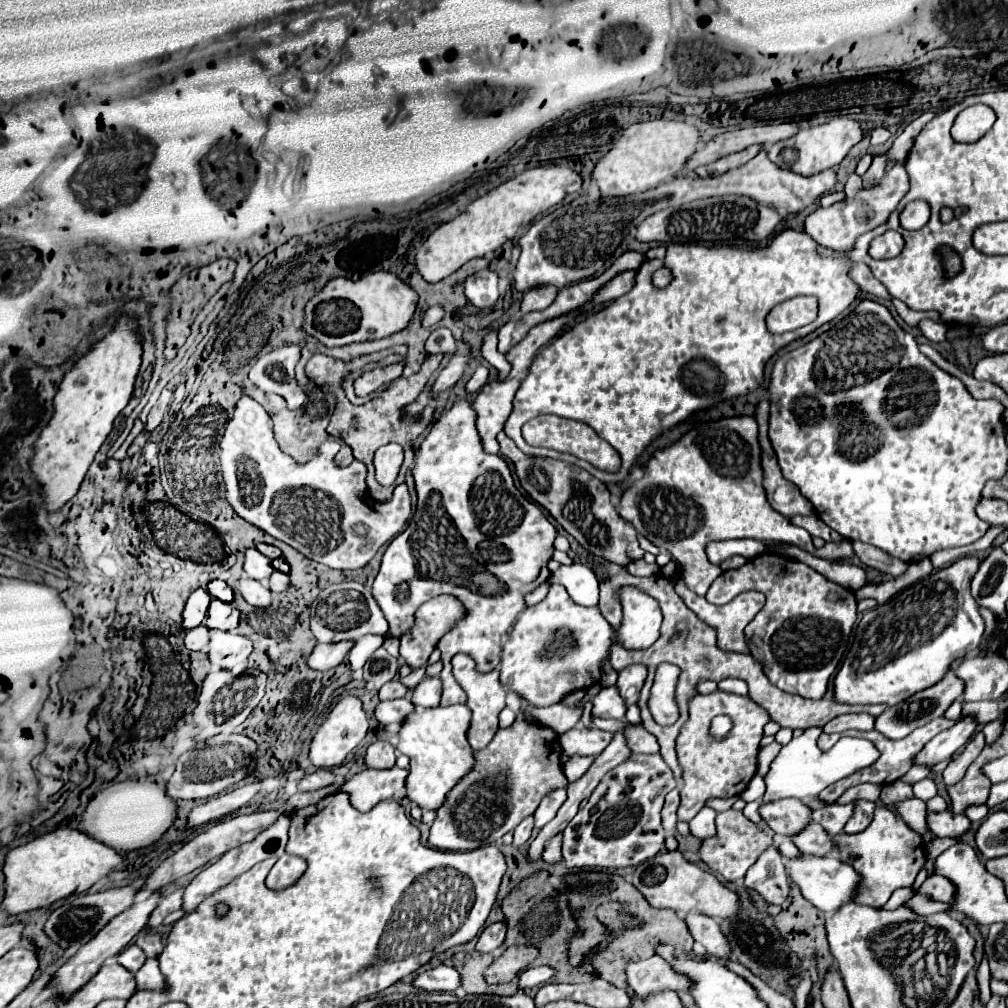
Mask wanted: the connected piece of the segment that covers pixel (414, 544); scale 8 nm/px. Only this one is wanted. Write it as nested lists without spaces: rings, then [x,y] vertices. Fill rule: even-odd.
[[[456,400],[452,408],[432,424],[420,444],[412,476],[418,494],[416,522],[410,522],[384,552],[372,596],[390,624],[390,634],[396,638],[402,630],[412,626],[414,612],[420,604],[442,594],[456,596],[464,604],[466,616],[440,638],[438,648],[444,664],[440,672],[440,704],[466,704],[466,692],[452,676],[452,656],[468,654],[476,662],[478,672],[490,672],[500,664],[502,636],[510,630],[518,612],[524,610],[524,592],[540,586],[550,576],[546,564],[554,552],[552,542],[556,528],[548,522],[544,510],[534,506],[534,502],[516,488],[504,458],[490,456],[482,450],[476,432],[476,414],[468,400]],[[488,474],[500,474],[506,486],[506,498],[496,506],[492,522],[480,522],[470,506],[470,490],[476,478]],[[434,498],[440,504],[434,504]]]

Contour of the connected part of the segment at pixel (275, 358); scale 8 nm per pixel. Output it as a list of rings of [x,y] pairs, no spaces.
[[[286,344],[260,354],[248,374],[250,382],[258,388],[277,390],[277,394],[285,397],[291,410],[298,410],[309,401],[306,393],[294,380],[294,366],[300,360],[300,350],[302,348],[298,344]]]

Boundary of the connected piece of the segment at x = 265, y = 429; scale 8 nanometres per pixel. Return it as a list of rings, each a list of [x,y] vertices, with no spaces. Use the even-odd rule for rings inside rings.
[[[242,396],[234,408],[232,418],[226,424],[226,430],[218,442],[220,446],[220,466],[222,466],[222,480],[226,486],[226,500],[232,510],[256,528],[264,528],[266,534],[290,544],[306,558],[314,562],[326,564],[336,570],[358,570],[364,568],[378,552],[382,544],[392,540],[400,534],[406,526],[410,516],[410,494],[406,484],[394,488],[394,494],[388,502],[376,502],[370,498],[366,488],[367,467],[364,463],[354,460],[348,467],[340,467],[334,461],[339,450],[338,441],[325,442],[319,448],[312,460],[298,466],[290,456],[286,456],[274,436],[272,436],[272,420],[264,414],[264,408],[258,406],[252,398]]]

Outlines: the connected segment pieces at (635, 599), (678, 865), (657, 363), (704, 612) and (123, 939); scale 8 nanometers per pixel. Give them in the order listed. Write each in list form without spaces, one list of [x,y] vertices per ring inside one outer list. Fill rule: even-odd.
[[[640,590],[624,596],[624,620],[620,626],[620,644],[624,648],[648,648],[660,636],[662,614],[654,598]]]
[[[666,850],[666,852],[660,852],[656,854],[654,858],[642,862],[640,866],[636,866],[634,874],[632,874],[632,884],[644,894],[644,898],[650,902],[650,906],[654,908],[672,908],[680,914],[686,914],[690,910],[696,910],[700,914],[708,914],[708,916],[718,916],[718,918],[728,918],[728,916],[734,916],[738,912],[738,896],[728,890],[726,886],[722,886],[716,876],[712,876],[710,872],[698,868],[696,864],[688,862],[680,850]],[[654,866],[662,866],[666,870],[666,880],[660,882],[658,886],[648,886],[644,882],[644,872],[648,868],[654,868]]]
[[[784,230],[770,242],[770,246],[763,248],[722,243],[670,243],[666,246],[664,260],[646,260],[638,268],[636,284],[628,294],[616,298],[604,310],[576,322],[568,332],[564,332],[538,352],[528,370],[528,376],[516,392],[514,410],[504,426],[504,432],[528,456],[558,458],[584,468],[600,482],[622,482],[628,476],[634,460],[646,450],[646,446],[654,438],[658,438],[664,430],[676,426],[696,410],[756,390],[762,382],[766,360],[778,348],[834,320],[852,304],[856,294],[858,286],[848,276],[848,262],[840,258],[820,258],[816,254],[812,238],[806,238],[804,232]],[[660,266],[668,266],[674,274],[672,284],[664,290],[652,286],[652,272]],[[800,294],[816,296],[822,302],[822,312],[818,312],[818,318],[812,324],[794,332],[770,334],[764,322],[766,314],[776,304]],[[540,414],[556,414],[586,422],[620,454],[622,468],[612,476],[610,472],[602,472],[572,454],[528,446],[520,434],[520,428],[524,426],[524,422]]]
[[[681,574],[674,575],[670,581],[688,608],[692,608],[692,612],[694,612],[702,622],[706,622],[708,626],[716,628],[716,632],[718,632],[718,648],[720,648],[720,650],[724,650],[724,652],[742,652],[742,654],[752,656],[752,654],[750,654],[750,648],[748,648],[748,644],[746,644],[746,638],[744,638],[744,626],[746,626],[746,624],[758,614],[758,610],[764,606],[764,594],[760,594],[760,592],[744,592],[744,594],[738,594],[732,602],[728,602],[728,606],[712,606],[712,604],[706,602],[706,598],[696,596],[694,592],[687,588]]]
[[[156,890],[156,892],[152,892],[146,900],[138,900],[132,908],[128,908],[128,910],[124,910],[122,914],[118,914],[116,918],[112,918],[112,922],[108,922],[108,924],[96,934],[96,938],[92,938],[88,944],[84,944],[84,946],[54,974],[52,984],[58,984],[58,994],[62,994],[64,998],[68,998],[72,992],[76,992],[78,988],[82,988],[82,986],[98,972],[98,968],[102,966],[102,962],[104,962],[106,958],[120,954],[122,948],[126,948],[126,946],[134,940],[134,936],[148,924],[148,918],[150,918],[154,906],[160,902],[160,898],[162,898],[162,892]]]

